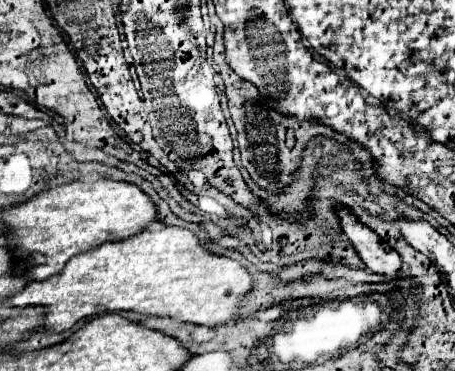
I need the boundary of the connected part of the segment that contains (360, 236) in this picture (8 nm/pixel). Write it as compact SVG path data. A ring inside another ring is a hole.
M339 207L337 213L345 237L353 243L367 269L389 279L397 279L401 271L401 257L397 255L397 251L393 251L385 241L381 241L369 227L361 225L349 209Z

